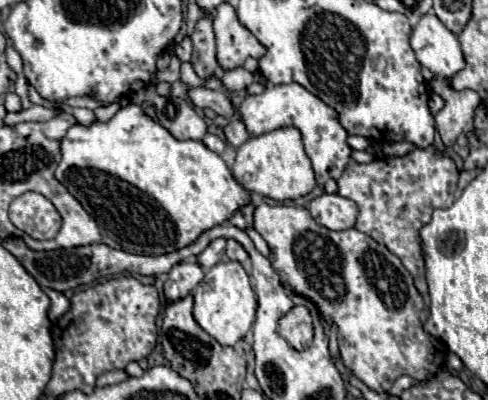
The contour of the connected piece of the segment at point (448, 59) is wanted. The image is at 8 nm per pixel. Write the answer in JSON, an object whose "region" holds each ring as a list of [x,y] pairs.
{"region":[[[436,14],[420,16],[412,28],[410,46],[424,68],[446,80],[464,68],[458,38],[438,20]]]}

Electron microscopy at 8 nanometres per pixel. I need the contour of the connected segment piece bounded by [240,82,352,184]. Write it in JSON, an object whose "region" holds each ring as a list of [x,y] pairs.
{"region":[[[296,82],[266,88],[258,96],[246,96],[246,100],[240,106],[240,116],[242,116],[242,122],[246,124],[248,132],[254,136],[272,132],[280,126],[296,126],[302,132],[304,148],[306,148],[306,154],[316,172],[318,184],[324,184],[330,178],[338,180],[350,162],[352,148],[346,142],[348,132],[338,122],[338,112]]]}

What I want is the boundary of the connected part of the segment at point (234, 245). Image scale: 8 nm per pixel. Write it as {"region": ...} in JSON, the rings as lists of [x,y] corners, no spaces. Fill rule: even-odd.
{"region":[[[228,240],[226,256],[228,256],[230,260],[236,260],[236,262],[244,262],[244,260],[248,260],[246,250],[244,250],[244,248],[242,248],[242,244],[238,244],[236,240]]]}

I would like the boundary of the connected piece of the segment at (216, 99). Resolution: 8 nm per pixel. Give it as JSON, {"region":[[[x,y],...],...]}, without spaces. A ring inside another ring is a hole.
{"region":[[[190,88],[190,100],[198,108],[212,108],[216,114],[224,118],[234,116],[234,106],[228,100],[226,92],[222,90],[208,90],[208,88]]]}

